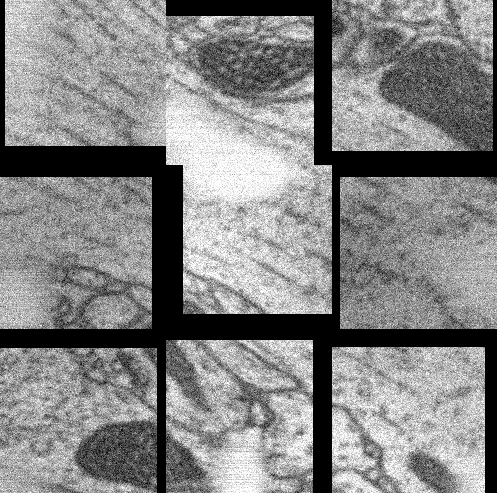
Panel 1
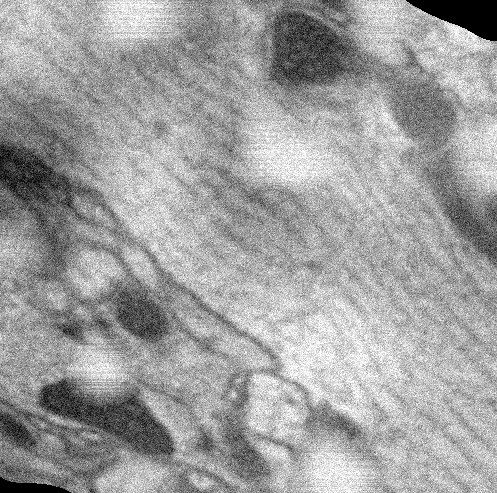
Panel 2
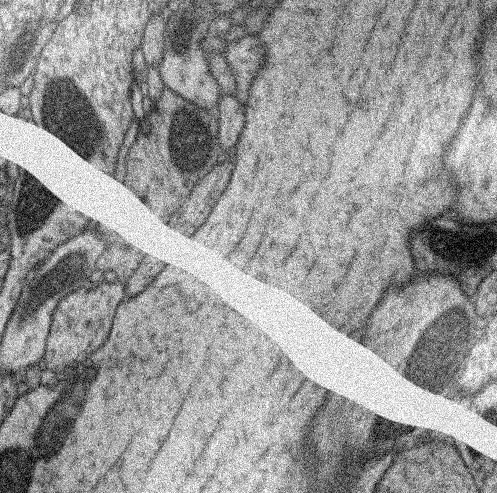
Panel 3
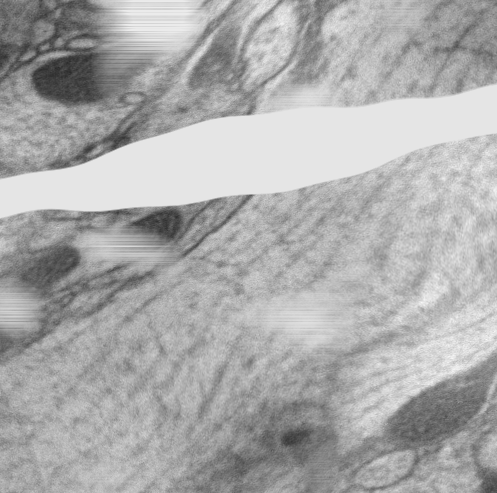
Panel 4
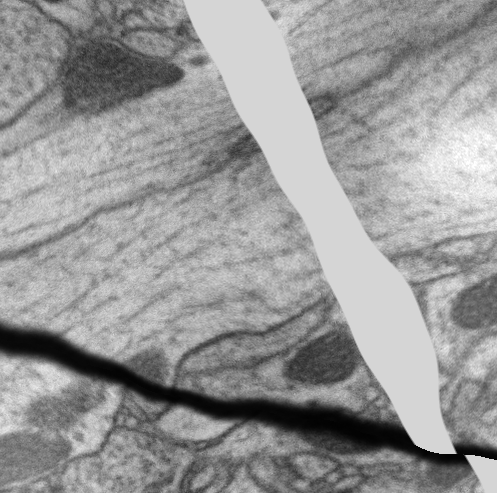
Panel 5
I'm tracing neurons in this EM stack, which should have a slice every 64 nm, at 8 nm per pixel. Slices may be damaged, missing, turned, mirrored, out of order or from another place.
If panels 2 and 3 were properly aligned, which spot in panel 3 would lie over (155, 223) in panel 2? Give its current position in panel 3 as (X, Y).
(265, 128)

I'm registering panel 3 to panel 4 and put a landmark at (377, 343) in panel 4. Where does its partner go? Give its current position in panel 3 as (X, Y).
(361, 318)

